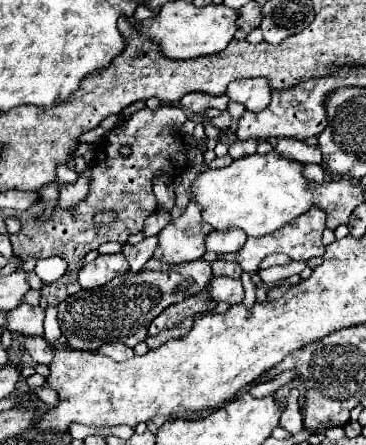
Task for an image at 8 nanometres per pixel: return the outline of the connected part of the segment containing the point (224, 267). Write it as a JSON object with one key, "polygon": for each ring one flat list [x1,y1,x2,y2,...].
{"polygon":[[221,259,213,261,211,267,213,267,213,275,227,275,227,277,233,277,233,279,241,279,241,273,243,273,243,269,237,263,221,261]]}

